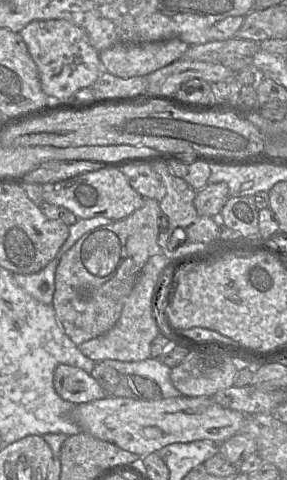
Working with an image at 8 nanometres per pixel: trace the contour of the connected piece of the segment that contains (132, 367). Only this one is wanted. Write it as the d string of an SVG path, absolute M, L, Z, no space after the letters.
M149 357L135 362L106 359L102 363L114 368L120 374L139 375L153 380L158 384L163 398L182 396L171 382L171 368L166 366L159 358Z

